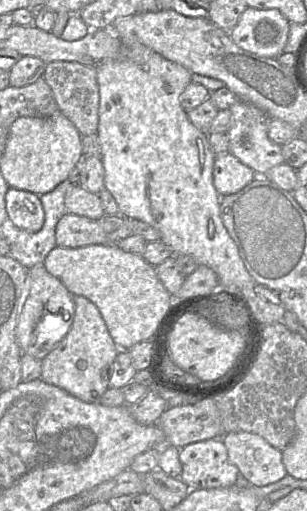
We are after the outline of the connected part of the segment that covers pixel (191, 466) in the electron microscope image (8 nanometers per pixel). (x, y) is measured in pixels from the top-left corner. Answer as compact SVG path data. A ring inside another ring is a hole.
M221 438L194 442L181 448L179 460L182 465L180 479L190 490L224 488L234 486L238 468L230 461L228 451Z

